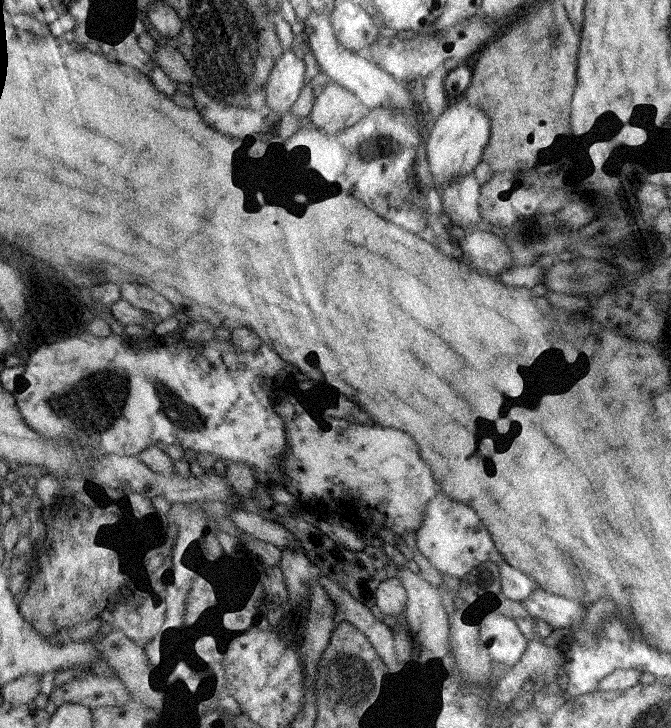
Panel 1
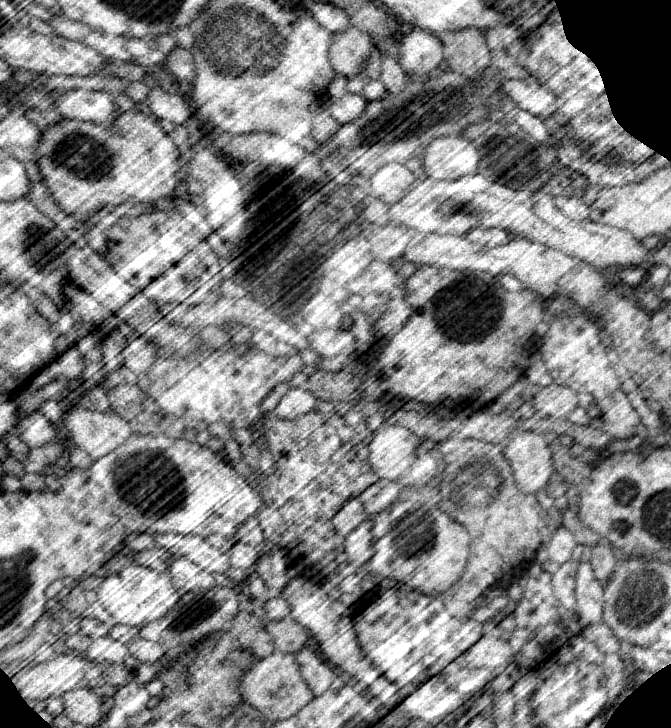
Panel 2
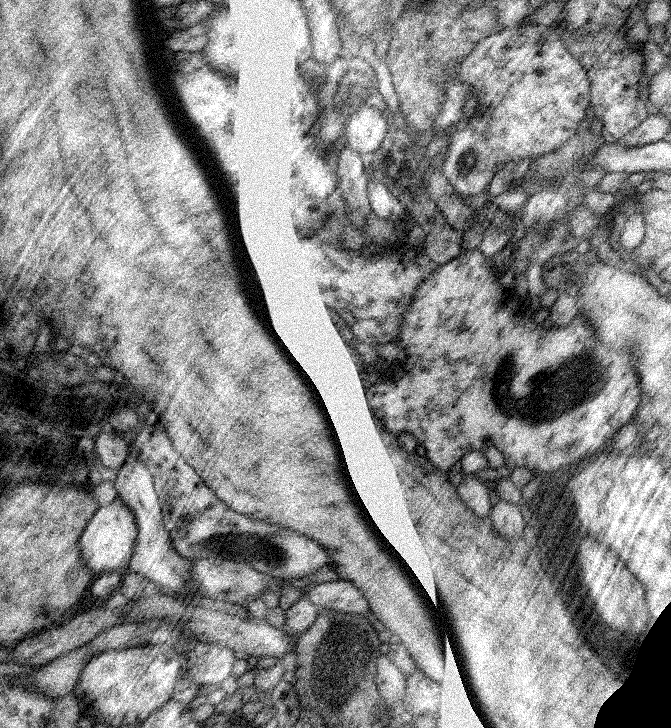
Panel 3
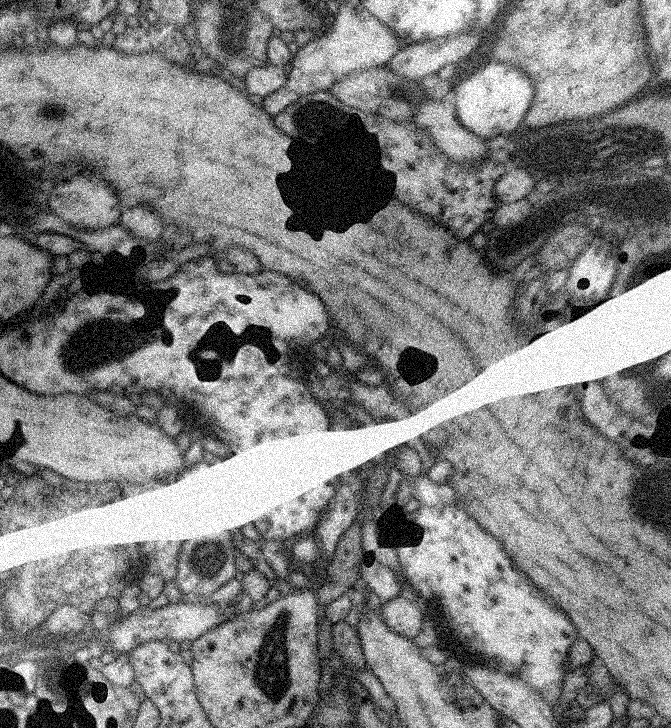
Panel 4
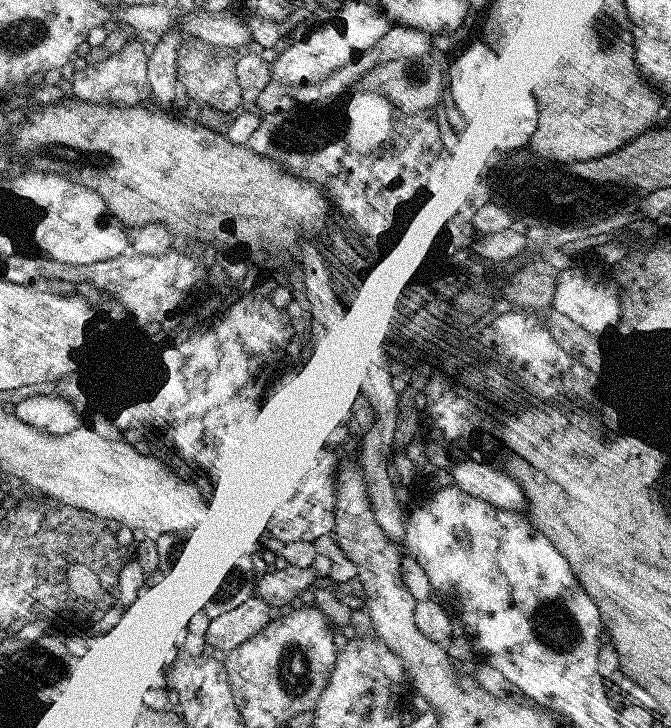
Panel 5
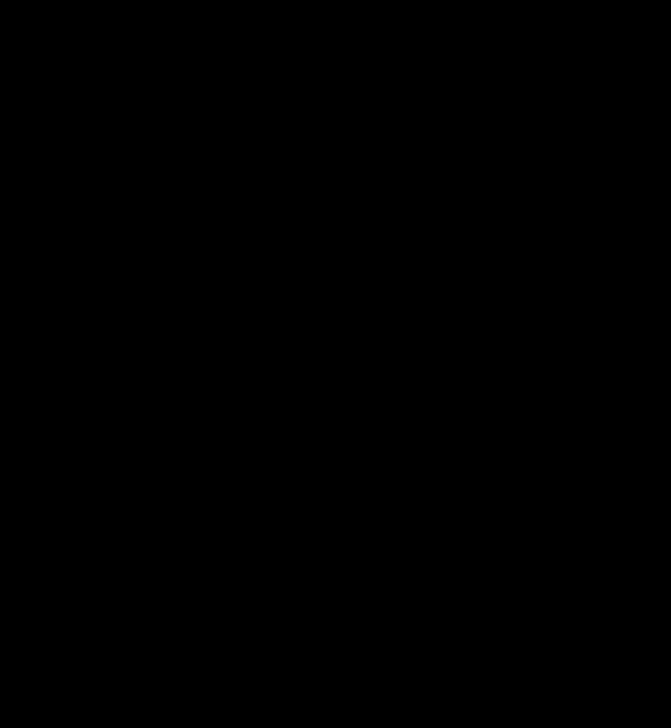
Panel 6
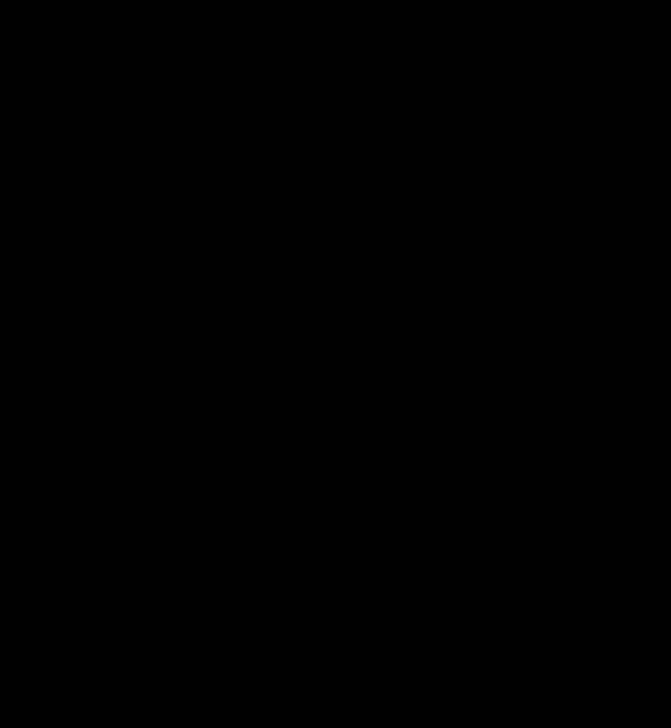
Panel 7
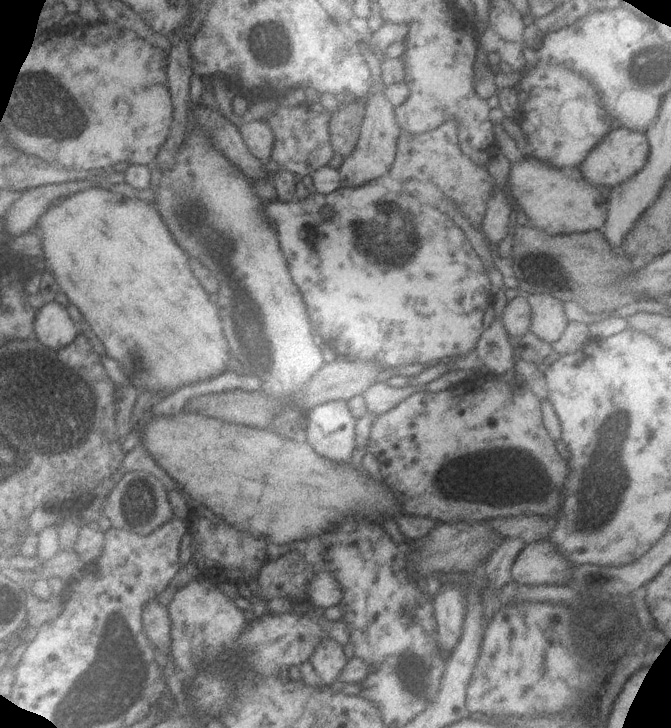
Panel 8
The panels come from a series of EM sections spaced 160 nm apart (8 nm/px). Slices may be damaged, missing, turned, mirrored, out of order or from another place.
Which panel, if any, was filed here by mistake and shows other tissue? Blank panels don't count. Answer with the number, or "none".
2

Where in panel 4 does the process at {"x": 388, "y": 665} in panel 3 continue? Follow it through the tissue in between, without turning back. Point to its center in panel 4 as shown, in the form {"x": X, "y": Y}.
{"x": 169, "y": 5}

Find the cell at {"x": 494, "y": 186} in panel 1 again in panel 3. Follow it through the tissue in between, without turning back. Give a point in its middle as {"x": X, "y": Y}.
{"x": 111, "y": 450}

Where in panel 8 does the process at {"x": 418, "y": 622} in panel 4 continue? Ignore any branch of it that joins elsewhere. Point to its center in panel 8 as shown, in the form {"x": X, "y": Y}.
{"x": 329, "y": 660}

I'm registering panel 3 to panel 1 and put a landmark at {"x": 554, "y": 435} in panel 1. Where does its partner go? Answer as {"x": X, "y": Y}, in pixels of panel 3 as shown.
{"x": 126, "y": 215}

